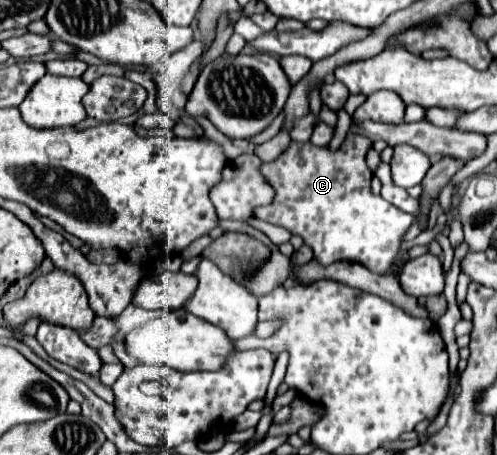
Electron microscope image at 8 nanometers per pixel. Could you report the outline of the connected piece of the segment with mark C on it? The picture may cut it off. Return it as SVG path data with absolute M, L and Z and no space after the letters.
M347 133L345 141L337 151L331 151L325 147L315 147L311 141L297 143L291 141L291 145L273 161L273 163L261 163L261 175L271 183L275 189L275 197L269 205L253 207L253 215L261 221L285 227L291 231L291 235L303 237L303 241L313 249L313 259L319 261L319 265L331 265L335 261L357 261L363 267L367 267L373 273L385 273L389 265L399 255L401 237L411 227L413 215L397 209L395 205L387 203L381 195L373 195L371 191L371 179L373 173L369 171L365 163L367 151L373 147L367 137L359 137L355 133Z

